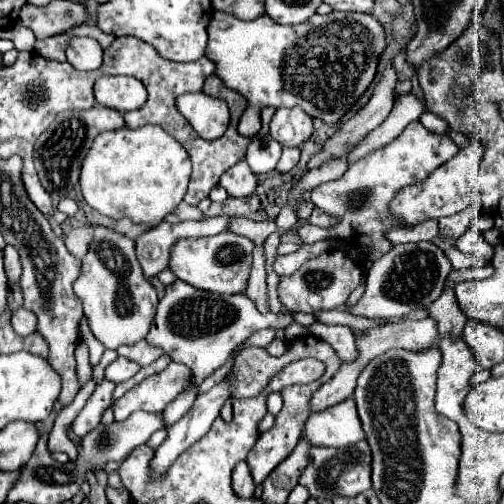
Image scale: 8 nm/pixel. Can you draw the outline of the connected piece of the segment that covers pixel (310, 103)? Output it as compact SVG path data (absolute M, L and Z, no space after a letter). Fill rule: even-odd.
M221 11L213 13L209 23L209 43L205 55L215 63L215 75L221 77L227 87L239 91L249 99L249 105L239 121L239 133L245 137L257 135L261 129L261 109L271 105L279 107L301 107L307 115L319 117L325 123L337 123L355 101L363 95L375 77L379 55L385 49L385 31L381 23L367 13L341 13L333 11L329 15L317 15L317 27L311 21L299 25L277 25L269 15L261 15L253 21L241 21L233 15Z

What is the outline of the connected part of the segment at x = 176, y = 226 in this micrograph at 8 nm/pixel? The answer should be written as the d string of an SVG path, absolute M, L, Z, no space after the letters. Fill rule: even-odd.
M213 217L203 221L181 221L181 223L159 223L157 227L145 231L137 237L137 261L147 279L155 277L159 271L167 269L169 249L181 237L211 237L215 233L229 229L231 217Z

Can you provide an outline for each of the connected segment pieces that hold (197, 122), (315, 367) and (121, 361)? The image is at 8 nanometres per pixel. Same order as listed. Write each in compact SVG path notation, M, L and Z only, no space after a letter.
M203 91L177 97L177 109L203 139L221 137L229 125L227 103Z
M307 357L307 359L297 359L295 363L289 363L283 367L271 381L269 381L269 391L281 391L285 385L293 383L311 383L317 381L325 373L325 363L319 359Z
M117 357L113 363L107 365L107 369L105 369L105 379L119 383L119 381L125 381L125 379L133 377L135 371L139 371L139 369L141 369L141 367L139 367L137 363L129 361L129 359L125 359L125 357Z

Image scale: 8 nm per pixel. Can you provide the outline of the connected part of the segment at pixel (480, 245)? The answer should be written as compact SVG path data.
M471 225L471 227L455 241L455 247L457 247L459 251L463 251L463 253L479 253L479 255L483 255L485 259L491 259L491 257L493 257L493 247L485 241L483 233L481 233L475 225Z

